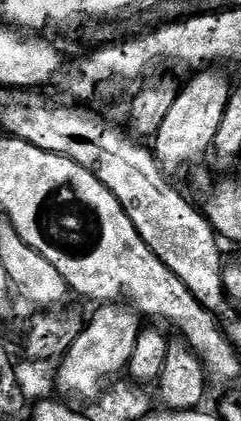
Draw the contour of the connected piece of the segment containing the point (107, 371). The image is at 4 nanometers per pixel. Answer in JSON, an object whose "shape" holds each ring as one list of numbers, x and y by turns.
{"shape":[[110,301,96,308,98,311,94,315,88,316,83,333,79,333,79,337,75,337,75,341,71,345,71,349,60,360,56,371,56,386,62,391,74,391,77,395,91,395,97,397,102,394,103,388,114,377,120,376,131,361,131,353,139,350,137,338,141,335,141,323,138,312,132,306,126,305,121,301]]}

